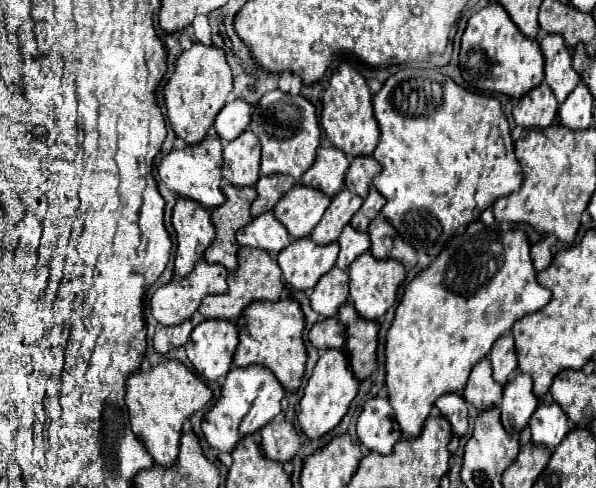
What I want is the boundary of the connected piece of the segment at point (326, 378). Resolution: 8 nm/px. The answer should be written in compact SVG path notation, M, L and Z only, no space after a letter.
M339 349L325 351L319 357L319 361L317 361L317 365L313 369L313 375L307 381L305 393L303 393L301 401L299 401L297 419L299 419L299 425L301 425L303 433L309 439L319 439L327 431L331 431L343 419L343 415L347 413L351 401L357 395L357 389L359 389L359 381L355 379L353 371L349 369L349 361L347 361L345 353L339 351Z

